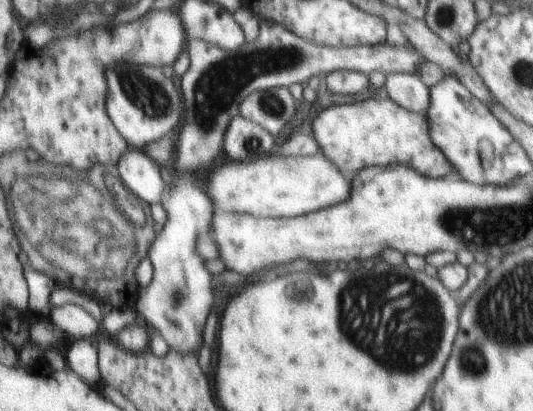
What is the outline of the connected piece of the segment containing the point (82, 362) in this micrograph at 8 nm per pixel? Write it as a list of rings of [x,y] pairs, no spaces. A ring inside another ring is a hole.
[[[75,341],[71,345],[71,351],[67,355],[67,361],[71,369],[89,385],[99,383],[101,373],[99,373],[99,355],[97,349],[91,341]]]

